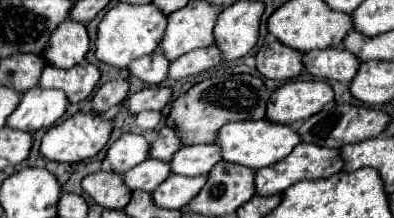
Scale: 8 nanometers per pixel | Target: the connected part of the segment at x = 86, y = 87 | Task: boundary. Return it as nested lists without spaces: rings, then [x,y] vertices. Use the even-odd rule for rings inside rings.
[[[82,62],[70,70],[58,70],[54,66],[46,66],[38,80],[40,88],[62,90],[70,104],[76,104],[90,96],[96,82],[100,80],[100,72],[96,66]]]

